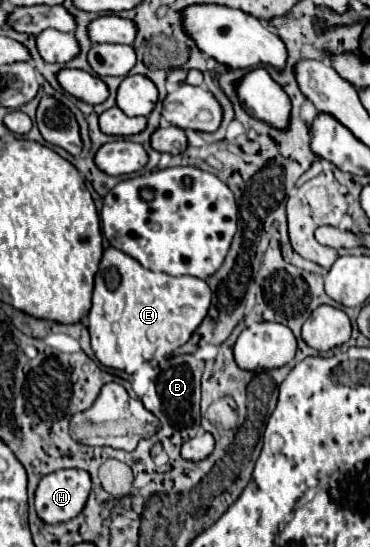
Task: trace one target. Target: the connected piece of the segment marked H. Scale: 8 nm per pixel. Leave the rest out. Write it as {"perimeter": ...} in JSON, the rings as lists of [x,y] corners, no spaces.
{"perimeter":[[[57,470],[47,474],[35,492],[37,516],[47,524],[69,522],[83,508],[91,490],[85,470]]]}

